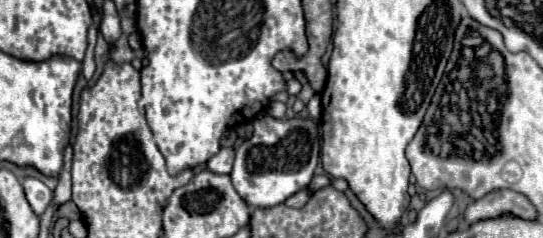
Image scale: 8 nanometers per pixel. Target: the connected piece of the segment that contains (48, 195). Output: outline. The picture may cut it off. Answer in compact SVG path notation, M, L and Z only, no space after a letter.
M23 178L25 196L37 214L43 214L53 200L53 190L49 190L39 178Z

